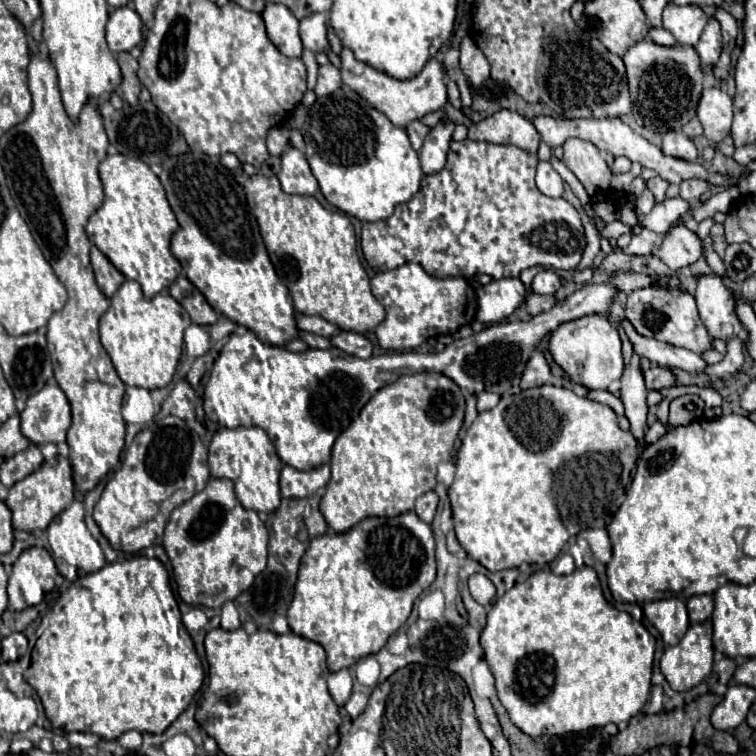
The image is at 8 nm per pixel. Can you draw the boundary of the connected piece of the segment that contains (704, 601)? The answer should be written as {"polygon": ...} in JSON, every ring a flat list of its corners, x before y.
{"polygon":[[697,595,687,599,687,611,691,623,703,623,713,613,713,597,711,595]]}

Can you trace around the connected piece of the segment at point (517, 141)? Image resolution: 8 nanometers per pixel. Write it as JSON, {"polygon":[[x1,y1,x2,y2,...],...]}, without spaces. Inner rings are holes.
{"polygon":[[501,109,499,113,471,125,469,139,515,145,531,155,537,155,537,149,541,143,541,137,535,125,523,115,511,113,507,109]]}

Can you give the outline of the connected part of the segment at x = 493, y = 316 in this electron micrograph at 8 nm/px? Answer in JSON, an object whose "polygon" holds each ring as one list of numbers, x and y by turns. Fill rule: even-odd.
{"polygon":[[493,279,477,289,477,321,497,323,509,317,525,299,521,279]]}

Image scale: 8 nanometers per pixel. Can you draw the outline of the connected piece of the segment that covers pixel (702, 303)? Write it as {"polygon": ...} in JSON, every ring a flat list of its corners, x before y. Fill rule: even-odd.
{"polygon":[[717,275,699,277,695,299,701,321,711,337,729,341,741,335,745,327,735,313,735,299,731,291,725,287,721,277]]}

